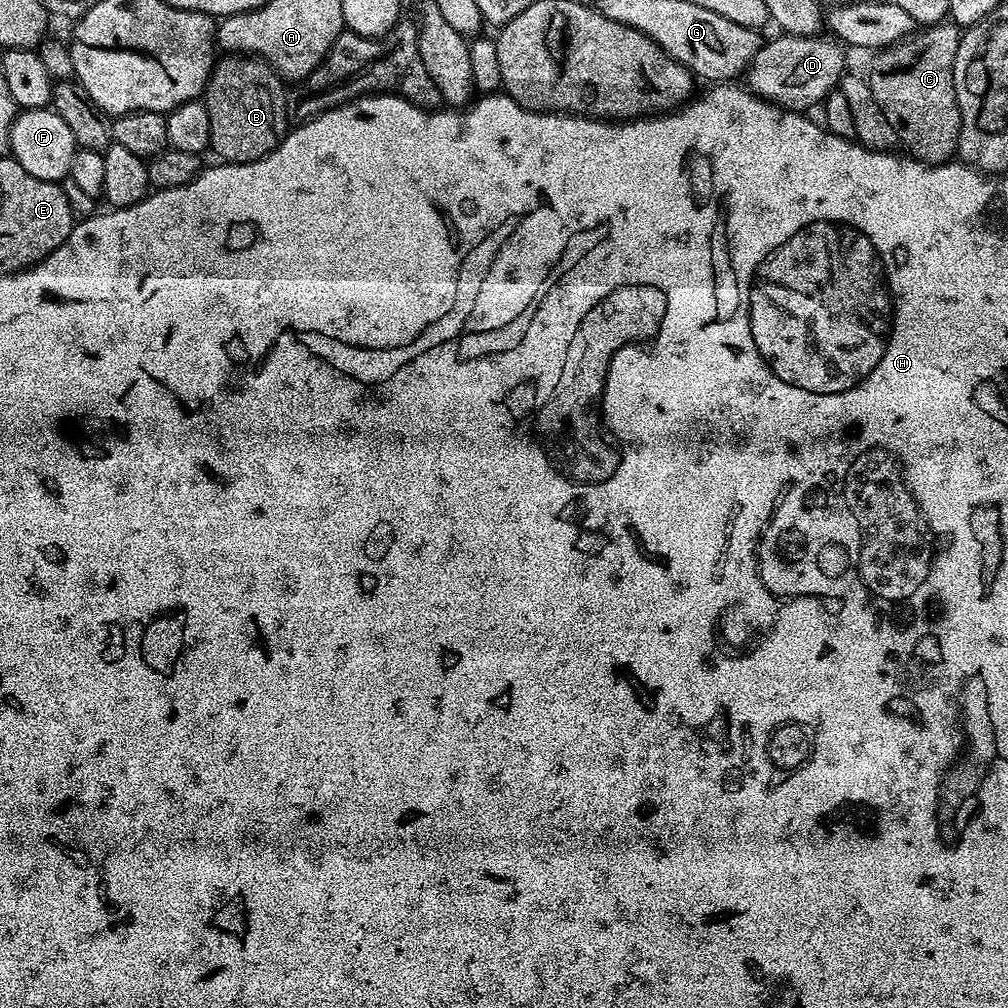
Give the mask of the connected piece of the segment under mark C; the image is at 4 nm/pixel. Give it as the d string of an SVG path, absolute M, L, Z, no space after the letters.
M951 22L929 24L899 44L877 51L873 55L876 57L872 60L872 69L866 72L870 90L874 90L874 98L897 131L899 143L908 147L915 159L933 166L951 161L960 147L960 107L954 90L954 58L958 54L961 35L961 29Z

